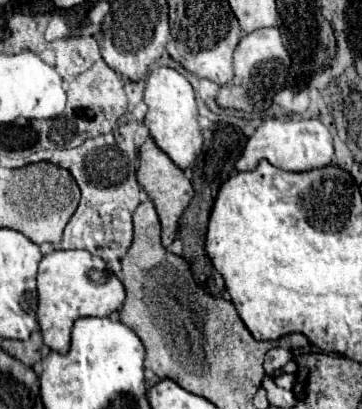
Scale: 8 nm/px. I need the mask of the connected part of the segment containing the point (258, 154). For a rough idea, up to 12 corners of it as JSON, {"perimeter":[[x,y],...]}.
{"perimeter":[[263,120],[237,170],[303,172],[333,164],[319,120]]}

